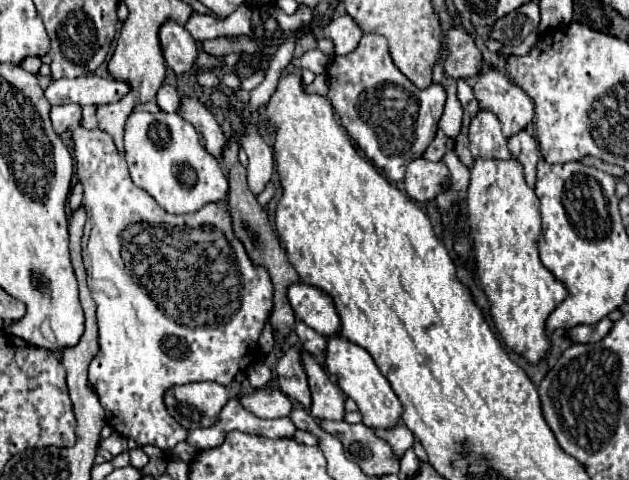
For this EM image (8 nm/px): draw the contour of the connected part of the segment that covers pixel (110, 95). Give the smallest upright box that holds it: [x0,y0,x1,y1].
[46,74,130,106]

